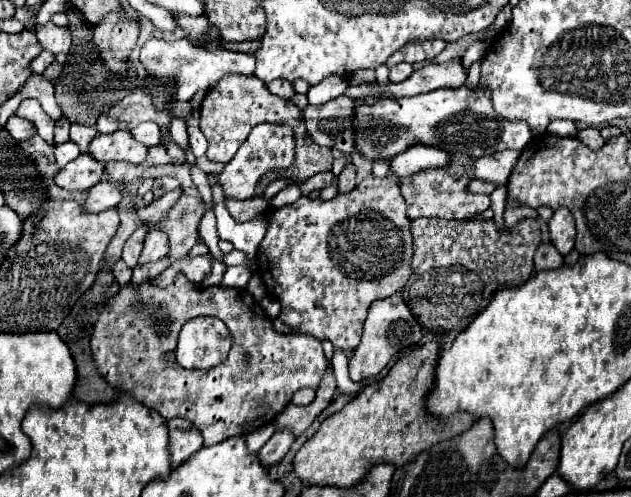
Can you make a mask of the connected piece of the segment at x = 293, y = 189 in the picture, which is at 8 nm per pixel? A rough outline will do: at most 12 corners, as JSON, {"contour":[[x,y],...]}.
{"contour":[[288,186],[272,198],[274,209],[300,198],[299,186]]}

